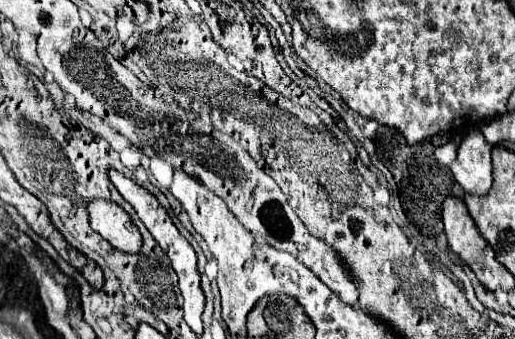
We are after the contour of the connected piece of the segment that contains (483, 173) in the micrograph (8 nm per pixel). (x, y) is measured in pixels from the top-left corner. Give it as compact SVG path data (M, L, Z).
M478 129L468 131L458 149L458 159L450 165L454 179L466 193L486 195L492 185L492 145Z

